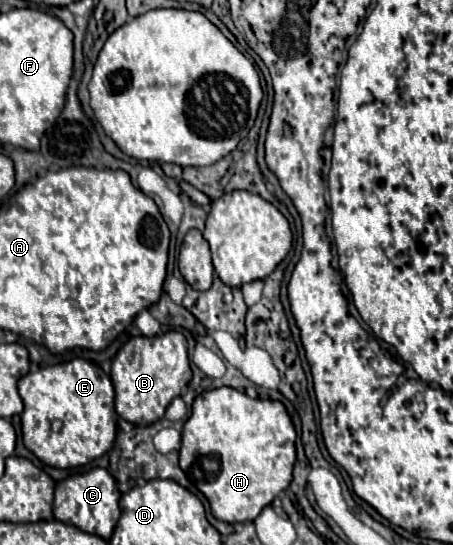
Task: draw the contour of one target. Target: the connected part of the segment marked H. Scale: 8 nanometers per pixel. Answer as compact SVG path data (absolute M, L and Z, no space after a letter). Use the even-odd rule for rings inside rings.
M228 386L206 390L196 396L192 414L182 428L180 468L196 484L196 488L208 498L212 514L228 524L252 522L264 506L268 506L292 480L292 468L296 462L296 430L288 416L288 410L278 400L250 398L244 392Z

